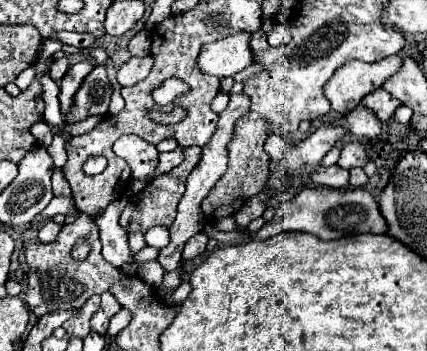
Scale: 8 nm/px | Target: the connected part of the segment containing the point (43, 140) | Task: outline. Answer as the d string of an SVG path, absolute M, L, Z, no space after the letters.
M45 121L35 123L30 128L30 132L35 137L37 142L45 147L48 147L53 141L52 132Z

